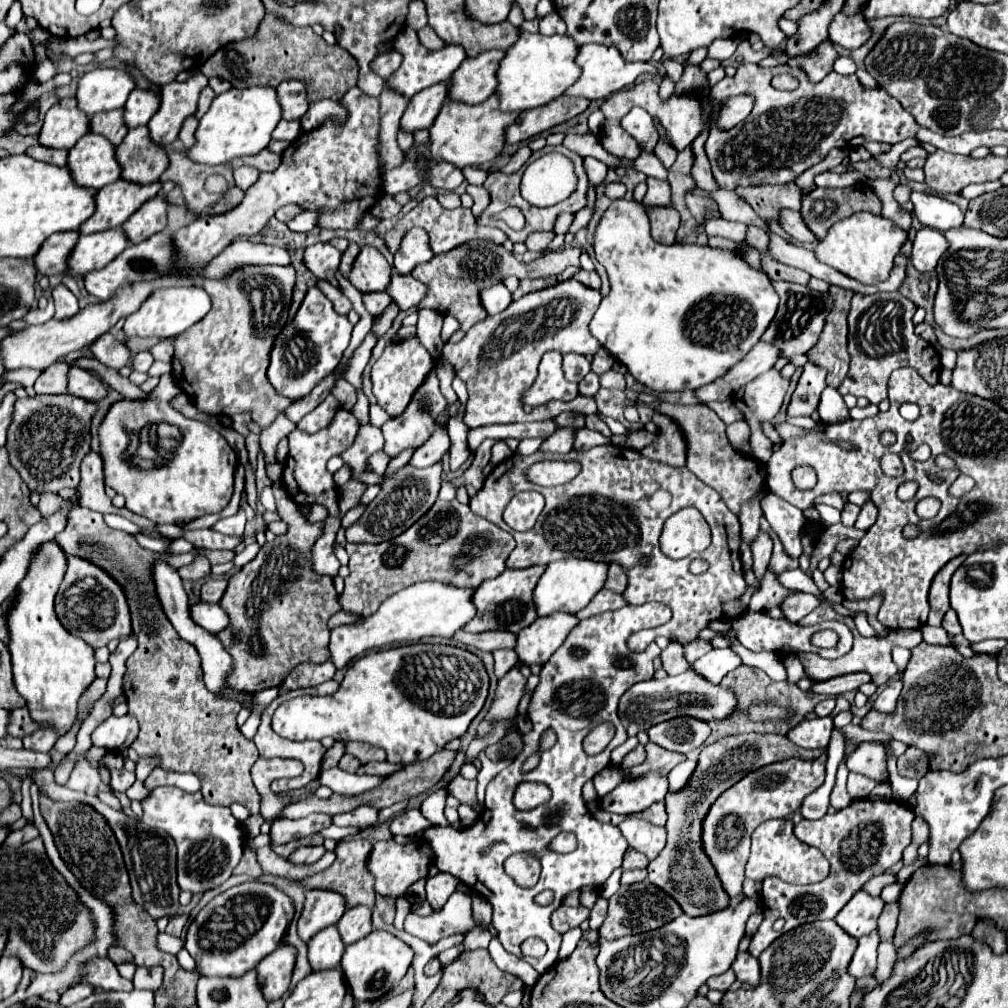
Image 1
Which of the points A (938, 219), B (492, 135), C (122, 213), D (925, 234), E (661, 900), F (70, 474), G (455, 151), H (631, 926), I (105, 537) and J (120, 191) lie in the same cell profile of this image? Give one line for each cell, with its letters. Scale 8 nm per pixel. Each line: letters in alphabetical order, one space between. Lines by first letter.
A
B G
C J
D
E H
F
I

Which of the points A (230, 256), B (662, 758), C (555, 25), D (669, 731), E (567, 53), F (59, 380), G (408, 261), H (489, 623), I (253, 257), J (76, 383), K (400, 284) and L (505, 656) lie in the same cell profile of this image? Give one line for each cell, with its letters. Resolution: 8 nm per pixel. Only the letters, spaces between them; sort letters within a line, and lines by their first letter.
A I
B
C
D
E
F
G
H
J
K
L

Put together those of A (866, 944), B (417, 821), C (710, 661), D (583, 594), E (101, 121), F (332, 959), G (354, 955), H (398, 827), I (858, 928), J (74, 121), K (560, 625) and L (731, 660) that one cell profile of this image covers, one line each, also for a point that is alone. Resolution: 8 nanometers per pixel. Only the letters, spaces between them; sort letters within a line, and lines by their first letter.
A
B H
C L
D
E
F
G
I
J
K

